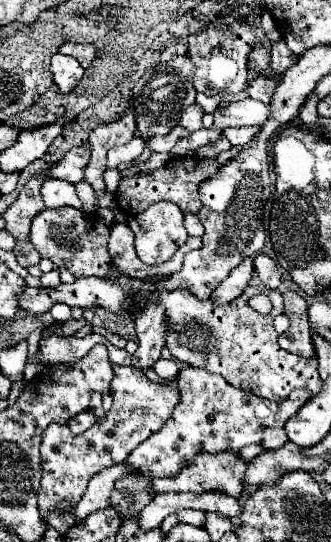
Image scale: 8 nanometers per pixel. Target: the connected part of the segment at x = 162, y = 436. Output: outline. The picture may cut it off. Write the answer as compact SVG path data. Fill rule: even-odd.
M182 367L178 373L178 387L180 387L180 401L172 417L164 423L164 427L156 431L152 437L148 437L148 441L138 445L124 463L116 467L108 467L96 473L96 477L92 477L86 495L82 495L82 499L72 509L76 521L82 521L84 517L88 517L88 513L96 509L108 507L112 483L120 479L124 473L140 469L140 473L150 479L170 477L172 473L178 473L184 465L188 465L188 461L192 461L192 457L196 457L196 453L200 451L206 453L220 453L224 449L238 451L250 443L264 445L266 449L280 449L288 441L284 423L296 411L300 411L300 407L312 397L308 389L296 389L284 401L274 403L256 397L248 391L236 389L228 385L224 377L208 373L206 369L198 369L198 367Z

